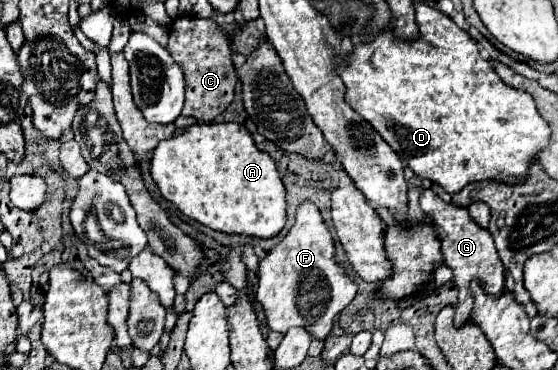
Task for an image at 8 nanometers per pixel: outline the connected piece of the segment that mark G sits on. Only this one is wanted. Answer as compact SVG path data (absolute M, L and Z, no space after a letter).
M423 190L419 198L421 210L427 214L427 218L433 222L433 230L441 240L441 254L443 264L447 264L453 270L453 282L459 288L459 302L455 306L455 326L463 326L469 320L471 308L473 308L473 296L471 296L471 280L477 280L485 292L499 296L505 288L505 266L497 256L493 238L487 228L479 228L463 206L447 204L443 202L433 190Z

